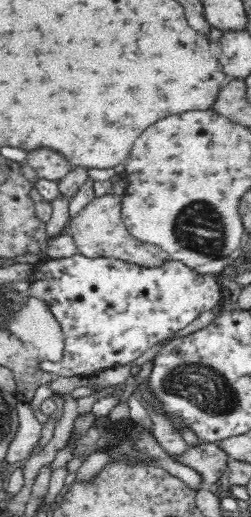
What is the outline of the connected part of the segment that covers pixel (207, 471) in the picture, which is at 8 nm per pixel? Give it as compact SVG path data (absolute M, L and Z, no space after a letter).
M201 442L196 446L188 446L182 455L173 460L196 471L201 476L204 486L208 488L219 481L225 473L227 458L227 452L223 451L216 442Z

